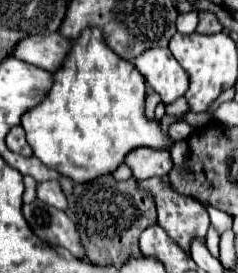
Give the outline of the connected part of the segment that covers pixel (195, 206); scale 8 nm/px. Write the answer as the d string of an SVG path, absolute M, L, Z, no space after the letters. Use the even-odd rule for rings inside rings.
M150 178L138 184L154 196L154 202L158 206L158 224L180 248L188 252L188 242L192 242L196 234L200 234L200 238L206 238L210 218L204 204L192 196L178 194L160 178Z

